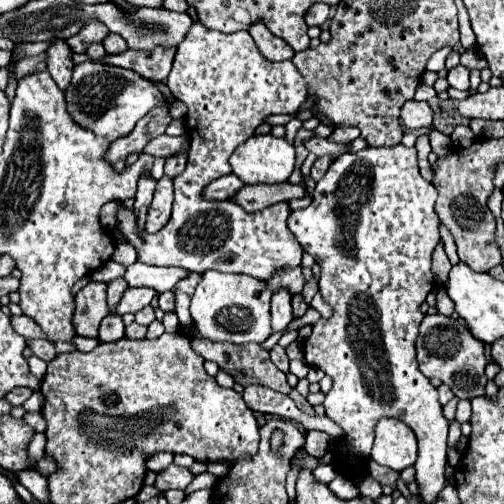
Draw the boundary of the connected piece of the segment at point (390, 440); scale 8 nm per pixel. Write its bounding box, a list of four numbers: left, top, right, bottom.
[371,418,417,472]

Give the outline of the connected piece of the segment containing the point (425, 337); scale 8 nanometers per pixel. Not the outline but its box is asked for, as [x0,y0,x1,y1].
[417,314,487,400]

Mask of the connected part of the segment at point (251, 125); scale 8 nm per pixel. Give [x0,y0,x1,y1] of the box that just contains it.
[117,22,307,280]

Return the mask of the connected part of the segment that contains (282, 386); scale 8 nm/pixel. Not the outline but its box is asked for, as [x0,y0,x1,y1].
[179,326,293,394]

